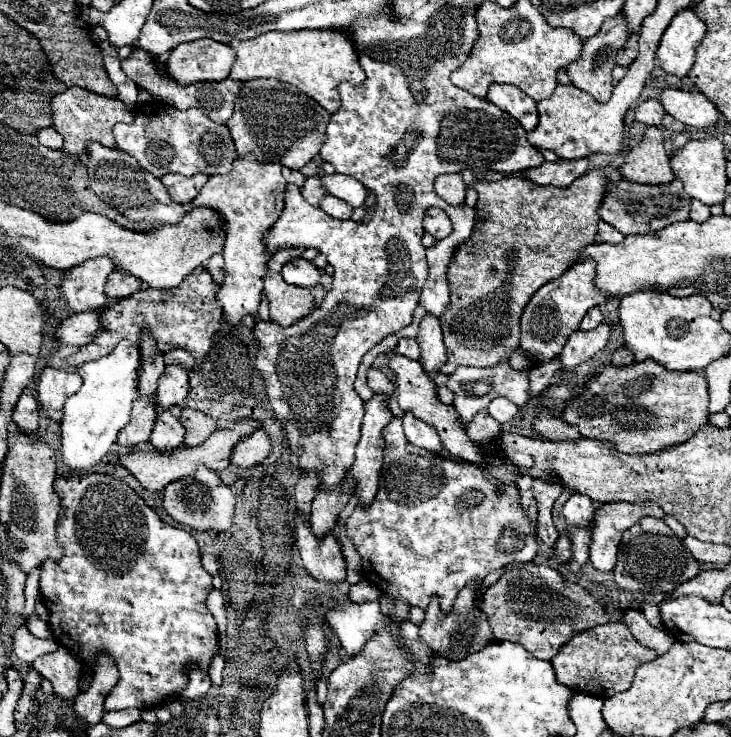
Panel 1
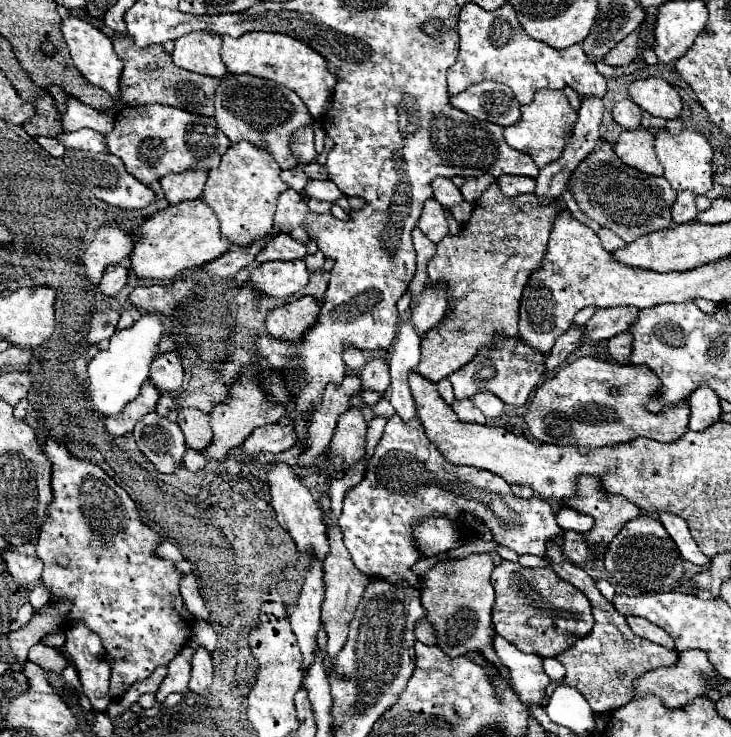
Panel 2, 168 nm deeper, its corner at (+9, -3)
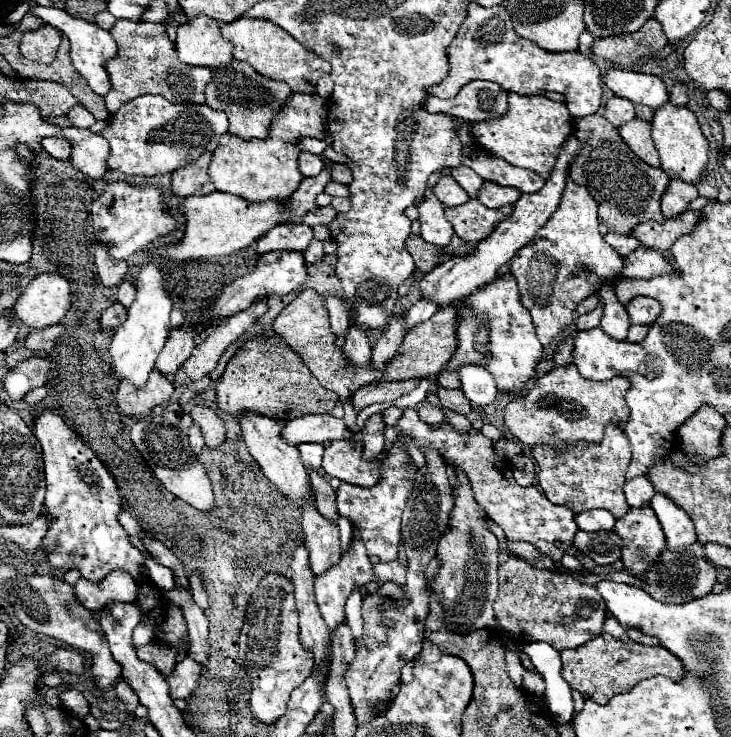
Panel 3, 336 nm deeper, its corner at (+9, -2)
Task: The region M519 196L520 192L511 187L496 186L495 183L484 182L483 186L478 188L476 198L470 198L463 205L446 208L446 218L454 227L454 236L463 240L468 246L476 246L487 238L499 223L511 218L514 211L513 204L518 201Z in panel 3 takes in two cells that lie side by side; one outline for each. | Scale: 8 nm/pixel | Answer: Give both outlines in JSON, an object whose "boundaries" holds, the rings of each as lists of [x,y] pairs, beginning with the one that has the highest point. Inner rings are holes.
{"boundaries":[[[[484,182],[476,192],[477,200],[488,209],[500,209],[505,205],[513,205],[518,201],[520,192],[511,187],[496,186],[492,182]]],[[[470,198],[467,203],[446,208],[446,218],[454,227],[454,236],[468,246],[476,246],[493,232],[505,219],[511,218],[513,205],[500,209],[488,209],[477,198]]]]}

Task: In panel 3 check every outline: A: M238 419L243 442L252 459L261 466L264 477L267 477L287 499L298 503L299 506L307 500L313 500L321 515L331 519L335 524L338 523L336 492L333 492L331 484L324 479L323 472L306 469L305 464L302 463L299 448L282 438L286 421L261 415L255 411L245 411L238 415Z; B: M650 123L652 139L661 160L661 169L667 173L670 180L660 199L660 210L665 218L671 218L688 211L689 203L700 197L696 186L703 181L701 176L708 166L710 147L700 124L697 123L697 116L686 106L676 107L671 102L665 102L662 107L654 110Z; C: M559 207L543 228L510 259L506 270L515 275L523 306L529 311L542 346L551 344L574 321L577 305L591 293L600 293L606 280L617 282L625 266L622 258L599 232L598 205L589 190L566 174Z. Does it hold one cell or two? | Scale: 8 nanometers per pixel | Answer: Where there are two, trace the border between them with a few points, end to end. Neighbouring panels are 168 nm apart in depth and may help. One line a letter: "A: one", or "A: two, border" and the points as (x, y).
A: two, border (308, 470), (307, 476), (313, 499)
B: two, border (670, 180), (676, 177), (683, 178), (695, 186)
C: one

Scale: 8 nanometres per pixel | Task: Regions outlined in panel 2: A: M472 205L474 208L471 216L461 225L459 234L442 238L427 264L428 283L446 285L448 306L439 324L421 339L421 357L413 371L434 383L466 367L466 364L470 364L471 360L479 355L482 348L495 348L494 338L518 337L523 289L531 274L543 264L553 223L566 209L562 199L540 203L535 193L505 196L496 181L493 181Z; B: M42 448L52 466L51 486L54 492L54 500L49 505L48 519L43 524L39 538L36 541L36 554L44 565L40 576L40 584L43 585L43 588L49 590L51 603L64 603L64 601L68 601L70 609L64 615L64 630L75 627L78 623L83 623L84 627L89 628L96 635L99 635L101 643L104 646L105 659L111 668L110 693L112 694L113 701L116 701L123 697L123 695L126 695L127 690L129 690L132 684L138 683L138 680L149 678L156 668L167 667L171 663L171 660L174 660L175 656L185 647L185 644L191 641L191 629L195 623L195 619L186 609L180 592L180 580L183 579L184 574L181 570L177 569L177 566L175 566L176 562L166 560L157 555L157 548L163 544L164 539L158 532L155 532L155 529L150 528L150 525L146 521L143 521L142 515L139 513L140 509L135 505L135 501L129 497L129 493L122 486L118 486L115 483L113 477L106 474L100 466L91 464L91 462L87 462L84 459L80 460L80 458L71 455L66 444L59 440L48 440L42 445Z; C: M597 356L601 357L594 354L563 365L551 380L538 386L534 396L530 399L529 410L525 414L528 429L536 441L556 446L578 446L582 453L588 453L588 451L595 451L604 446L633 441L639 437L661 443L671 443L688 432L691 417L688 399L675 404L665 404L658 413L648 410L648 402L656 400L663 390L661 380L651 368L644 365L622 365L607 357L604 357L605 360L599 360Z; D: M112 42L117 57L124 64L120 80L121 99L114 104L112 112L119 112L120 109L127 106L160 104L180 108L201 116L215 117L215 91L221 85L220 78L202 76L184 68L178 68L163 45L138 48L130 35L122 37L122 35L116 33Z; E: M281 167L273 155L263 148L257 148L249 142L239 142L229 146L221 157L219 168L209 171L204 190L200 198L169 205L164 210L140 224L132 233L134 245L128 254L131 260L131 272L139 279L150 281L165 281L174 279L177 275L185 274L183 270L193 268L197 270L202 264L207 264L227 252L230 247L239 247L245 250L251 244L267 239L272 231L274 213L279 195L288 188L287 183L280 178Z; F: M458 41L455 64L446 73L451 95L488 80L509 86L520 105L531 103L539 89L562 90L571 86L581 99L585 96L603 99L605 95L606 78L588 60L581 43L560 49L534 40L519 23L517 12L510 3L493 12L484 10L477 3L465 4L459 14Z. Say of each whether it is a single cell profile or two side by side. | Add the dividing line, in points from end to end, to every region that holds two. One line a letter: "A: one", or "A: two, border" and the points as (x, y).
A: one
B: one
C: one
D: one
E: two, border (199, 198), (216, 215), (219, 222), (219, 233), (233, 245)
F: one

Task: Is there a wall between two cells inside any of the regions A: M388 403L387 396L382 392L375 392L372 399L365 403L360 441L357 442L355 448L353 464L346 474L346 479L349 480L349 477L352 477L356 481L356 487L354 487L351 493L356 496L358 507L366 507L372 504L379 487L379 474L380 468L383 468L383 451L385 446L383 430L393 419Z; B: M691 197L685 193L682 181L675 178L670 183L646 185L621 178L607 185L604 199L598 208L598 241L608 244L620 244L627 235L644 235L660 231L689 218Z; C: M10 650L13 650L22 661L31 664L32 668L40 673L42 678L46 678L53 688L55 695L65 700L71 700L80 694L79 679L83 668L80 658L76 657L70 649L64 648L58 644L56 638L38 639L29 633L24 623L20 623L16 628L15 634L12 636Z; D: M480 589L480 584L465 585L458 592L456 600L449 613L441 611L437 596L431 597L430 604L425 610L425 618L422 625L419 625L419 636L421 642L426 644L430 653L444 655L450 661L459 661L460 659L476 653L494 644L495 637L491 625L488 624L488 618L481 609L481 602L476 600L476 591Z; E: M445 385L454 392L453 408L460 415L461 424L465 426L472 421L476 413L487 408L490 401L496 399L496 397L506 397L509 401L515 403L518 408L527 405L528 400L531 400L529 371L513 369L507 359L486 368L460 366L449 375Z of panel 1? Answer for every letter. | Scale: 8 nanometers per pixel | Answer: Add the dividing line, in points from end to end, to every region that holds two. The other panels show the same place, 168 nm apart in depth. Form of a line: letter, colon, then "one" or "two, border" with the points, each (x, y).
A: one
B: two, border (601, 220), (605, 220), (625, 235)
C: two, border (60, 645), (53, 652), (39, 656), (31, 664)
D: one
E: one

